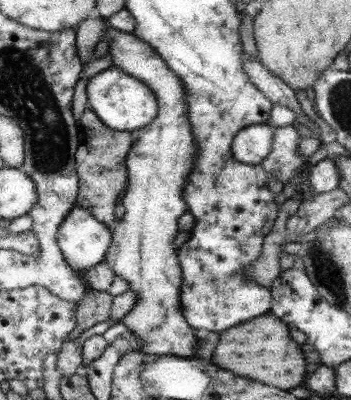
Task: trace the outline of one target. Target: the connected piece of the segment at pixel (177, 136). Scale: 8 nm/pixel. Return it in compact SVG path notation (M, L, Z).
M107 23L104 40L110 41L108 50L112 57L112 66L123 69L139 80L146 82L159 99L159 113L157 119L150 126L131 132L132 148L126 157L128 180L125 196L121 205L126 209L124 216L117 220L112 228L112 243L105 263L110 267L115 276L124 279L130 284L130 289L137 295L137 302L130 307L128 315L121 322L128 326L129 332L136 334L141 339L141 351L147 354L171 355L176 357L192 358L195 355L197 344L197 330L188 325L182 315L181 285L182 267L178 262L177 249L174 239L178 235L178 220L182 214L187 213L186 201L182 198L182 191L187 186L190 173L194 169L194 161L198 157L197 139L194 138L193 127L190 126L185 102L185 86L170 71L166 62L141 38L133 33L120 31L110 27Z

